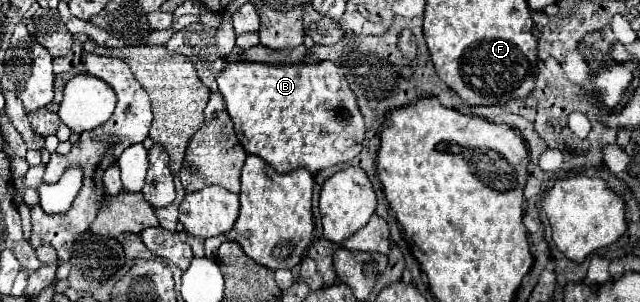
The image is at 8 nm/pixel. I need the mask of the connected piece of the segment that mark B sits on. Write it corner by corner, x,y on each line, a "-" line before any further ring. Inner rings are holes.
235,61
217,75
217,85
245,153
261,157
277,173
303,167
317,175
321,169
351,161
361,153
363,115
341,67
331,61
313,65

